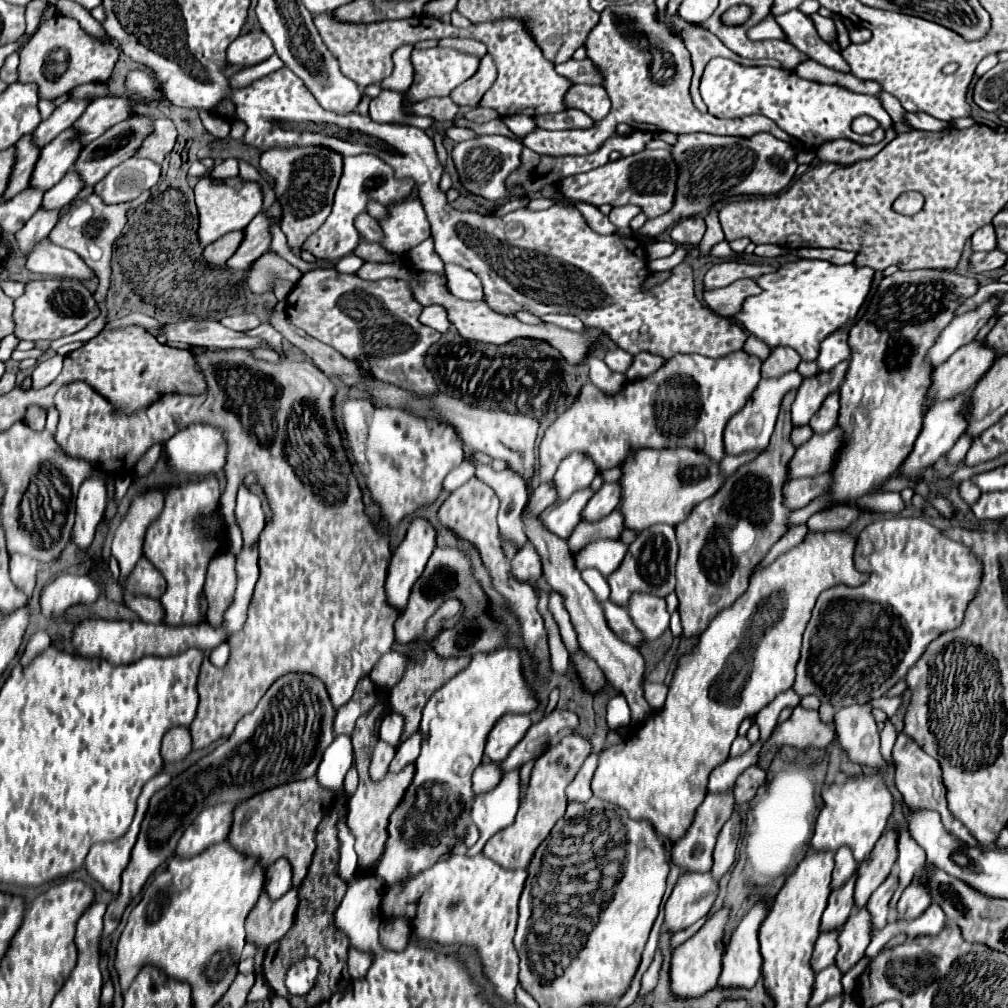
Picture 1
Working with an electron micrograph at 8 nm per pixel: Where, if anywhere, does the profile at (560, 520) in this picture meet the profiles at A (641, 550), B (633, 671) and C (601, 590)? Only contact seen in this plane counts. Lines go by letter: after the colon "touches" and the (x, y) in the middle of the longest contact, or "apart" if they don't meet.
A: apart
B: touches (549, 529)
C: apart

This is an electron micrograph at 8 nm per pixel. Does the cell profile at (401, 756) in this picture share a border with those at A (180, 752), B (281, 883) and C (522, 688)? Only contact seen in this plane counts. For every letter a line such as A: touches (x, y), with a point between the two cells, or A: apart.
A: apart
B: apart
C: touches (420, 745)

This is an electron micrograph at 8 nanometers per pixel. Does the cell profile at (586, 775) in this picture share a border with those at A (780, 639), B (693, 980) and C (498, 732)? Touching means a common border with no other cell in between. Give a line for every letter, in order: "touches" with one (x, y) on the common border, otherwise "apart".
A: touches (593, 775)
B: apart
C: apart

